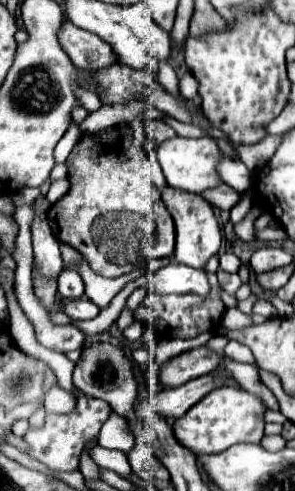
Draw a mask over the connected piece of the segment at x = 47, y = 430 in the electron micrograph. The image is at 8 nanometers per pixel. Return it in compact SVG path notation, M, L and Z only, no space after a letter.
M77 392L77 408L71 414L47 414L45 426L41 430L29 430L25 434L25 440L29 444L29 456L43 462L49 470L55 472L71 472L79 466L79 456L83 448L99 434L103 422L109 418L111 406L103 400L95 400L91 396L85 396L83 392Z

